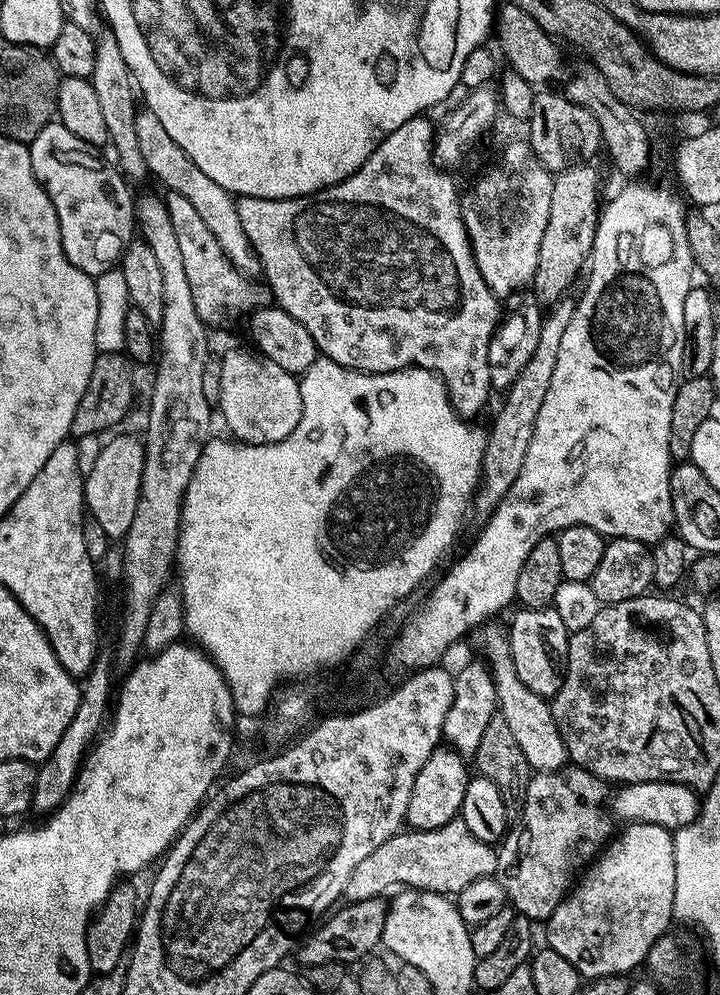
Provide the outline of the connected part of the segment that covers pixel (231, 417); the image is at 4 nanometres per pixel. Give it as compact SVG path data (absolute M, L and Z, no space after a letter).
M242 348L221 355L221 393L218 410L237 441L252 445L277 444L298 426L302 416L299 379L276 362Z

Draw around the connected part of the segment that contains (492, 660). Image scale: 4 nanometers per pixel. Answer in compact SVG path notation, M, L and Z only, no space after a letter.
M489 622L475 629L476 648L481 652L483 663L488 665L496 687L496 703L498 715L504 719L506 726L514 734L522 754L526 754L526 762L533 773L559 772L569 763L568 751L562 742L562 734L558 734L558 726L552 717L549 701L526 690L522 680L514 671L514 660L510 658L510 642L505 625L500 622Z

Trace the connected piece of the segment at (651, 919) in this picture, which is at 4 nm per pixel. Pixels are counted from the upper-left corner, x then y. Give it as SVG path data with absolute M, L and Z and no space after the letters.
M629 824L621 827L620 837L618 835L593 859L588 865L586 871L579 877L578 883L564 897L554 910L554 914L546 921L548 928L547 947L558 950L574 970L580 972L581 977L595 978L597 976L623 976L632 974L636 967L643 965L650 954L650 946L658 942L658 938L669 931L668 923L673 923L672 907L674 906L674 842L672 841L673 833L669 829L658 826L657 824Z

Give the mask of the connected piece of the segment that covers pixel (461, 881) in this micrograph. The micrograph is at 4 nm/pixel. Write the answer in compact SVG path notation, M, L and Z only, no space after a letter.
M459 818L446 822L446 826L438 830L401 830L386 838L378 850L373 850L368 857L362 858L362 862L358 862L358 866L354 866L354 874L350 874L346 881L343 899L349 904L375 900L383 897L383 892L391 893L397 886L437 892L439 896L452 898L457 892L466 890L470 882L496 875L496 853L493 845L474 838L466 822Z

